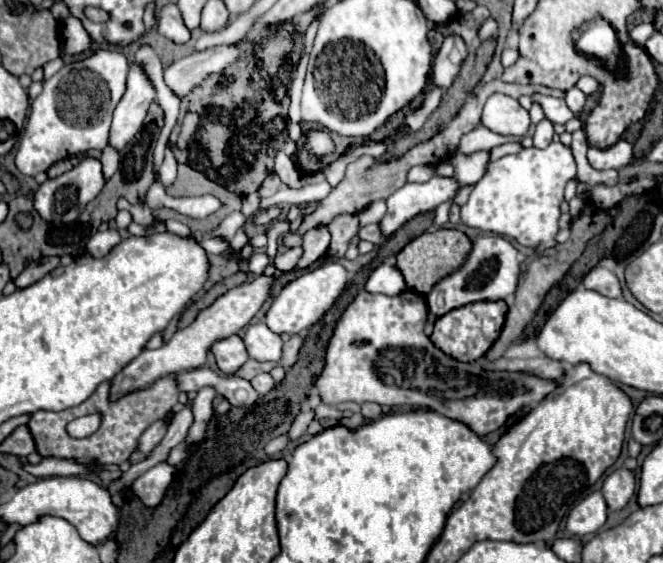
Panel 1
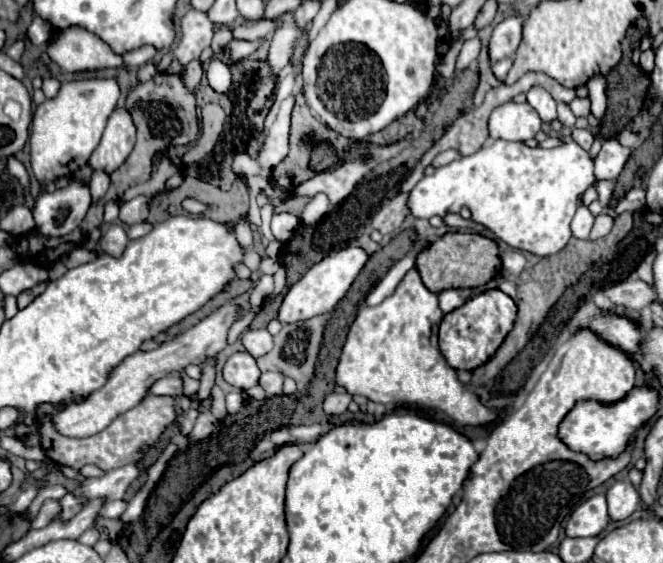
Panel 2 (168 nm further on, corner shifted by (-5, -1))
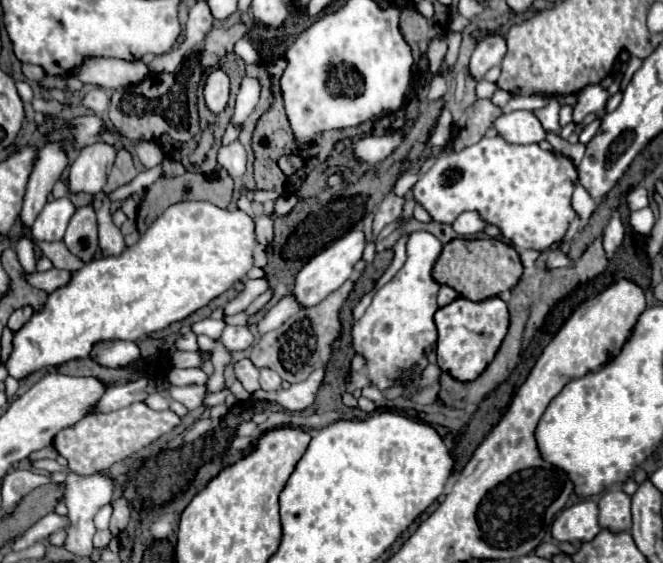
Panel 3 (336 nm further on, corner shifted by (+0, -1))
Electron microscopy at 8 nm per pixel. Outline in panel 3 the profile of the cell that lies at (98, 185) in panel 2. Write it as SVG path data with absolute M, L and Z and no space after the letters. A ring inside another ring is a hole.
M81 207L75 211L67 227L67 233L63 237L63 243L83 263L93 261L93 255L97 249L97 221L95 221L93 207ZM83 237L87 239L87 249L83 249L79 243Z

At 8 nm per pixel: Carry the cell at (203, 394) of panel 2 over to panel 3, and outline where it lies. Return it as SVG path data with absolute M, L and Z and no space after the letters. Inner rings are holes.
M175 351L171 361L173 361L173 367L199 367L203 361L203 355L189 353L189 351Z

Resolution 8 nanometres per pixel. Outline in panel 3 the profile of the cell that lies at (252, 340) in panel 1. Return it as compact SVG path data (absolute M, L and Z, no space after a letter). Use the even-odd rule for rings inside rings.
M227 325L221 333L219 339L229 351L243 351L247 347L253 345L253 333L249 331L249 327L231 327Z

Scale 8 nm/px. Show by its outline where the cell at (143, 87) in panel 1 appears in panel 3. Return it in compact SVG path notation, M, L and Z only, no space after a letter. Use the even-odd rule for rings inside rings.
M95 143L85 147L77 161L69 167L67 189L69 193L101 193L111 165L115 161L117 149L107 143Z

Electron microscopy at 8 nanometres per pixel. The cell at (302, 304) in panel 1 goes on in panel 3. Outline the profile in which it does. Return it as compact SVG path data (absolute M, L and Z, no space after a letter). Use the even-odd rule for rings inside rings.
M351 231L351 233L343 235L341 239L337 239L331 247L327 247L319 255L315 255L315 259L311 259L297 275L297 283L293 289L293 295L297 297L297 301L303 307L313 307L313 305L321 303L329 293L339 289L351 277L353 267L361 259L363 249L365 249L365 233L363 231Z

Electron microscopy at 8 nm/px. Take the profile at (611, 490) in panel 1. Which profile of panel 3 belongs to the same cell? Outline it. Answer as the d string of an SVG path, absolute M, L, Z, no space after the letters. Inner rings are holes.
M611 489L599 499L599 525L609 531L631 531L631 497Z

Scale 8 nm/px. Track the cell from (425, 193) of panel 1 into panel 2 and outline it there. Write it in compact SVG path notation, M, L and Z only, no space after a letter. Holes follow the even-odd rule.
M498 139L484 145L474 155L452 161L450 165L440 167L432 175L426 175L424 179L420 179L408 195L408 207L410 207L410 215L418 219L458 213L462 207L468 207L472 211L472 221L484 225L488 231L492 231L498 239L502 239L510 247L546 257L566 247L568 239L572 237L570 221L576 213L576 199L588 187L594 185L594 179L596 179L594 163L590 161L588 153L572 139L568 139L566 143L554 149L526 147L524 143L510 143L510 141Z

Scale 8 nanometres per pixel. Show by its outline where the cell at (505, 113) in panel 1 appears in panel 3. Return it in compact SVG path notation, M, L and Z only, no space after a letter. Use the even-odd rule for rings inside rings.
M513 111L495 121L495 131L509 143L541 143L547 135L533 111Z

